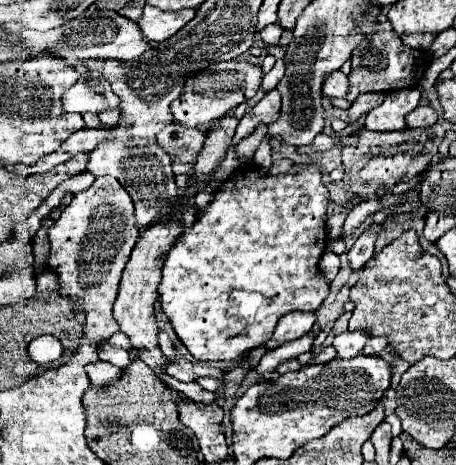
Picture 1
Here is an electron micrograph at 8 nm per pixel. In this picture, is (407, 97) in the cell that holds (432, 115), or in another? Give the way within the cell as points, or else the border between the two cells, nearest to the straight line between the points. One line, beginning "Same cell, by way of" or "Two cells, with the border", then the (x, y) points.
Two cells, with the border (407, 128), (406, 116), (408, 116), (408, 114), (412, 112), (412, 110), (415, 110), (419, 105), (421, 105), (423, 101)

